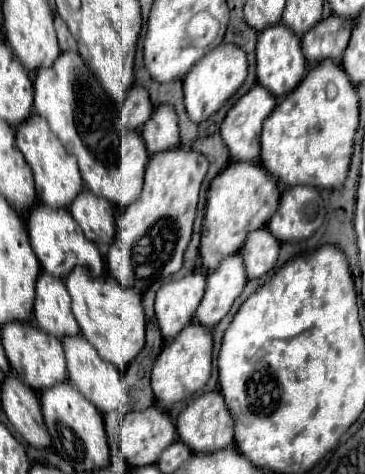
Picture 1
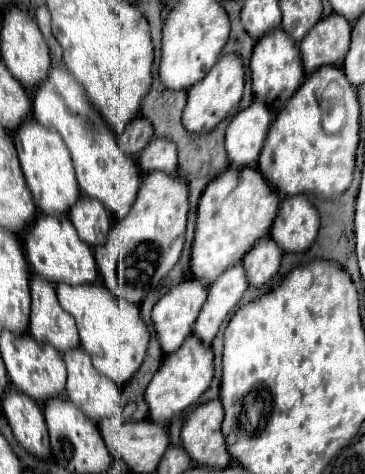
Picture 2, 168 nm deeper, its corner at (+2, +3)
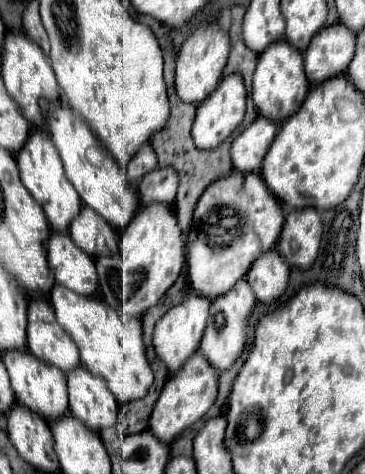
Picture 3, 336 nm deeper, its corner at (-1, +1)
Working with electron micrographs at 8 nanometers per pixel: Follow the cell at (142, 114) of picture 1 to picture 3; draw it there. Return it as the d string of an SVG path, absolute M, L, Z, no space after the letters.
M145 145L145 147L139 149L139 153L129 163L127 179L131 181L131 185L137 185L139 179L143 179L143 175L151 173L155 167L157 167L157 155L149 145Z

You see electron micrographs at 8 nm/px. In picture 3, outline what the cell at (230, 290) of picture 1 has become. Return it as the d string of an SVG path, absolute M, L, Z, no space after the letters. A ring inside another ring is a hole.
M245 279L235 283L235 287L229 293L225 293L225 295L217 297L215 301L211 301L209 323L207 323L205 335L201 339L201 345L199 345L199 353L207 359L207 363L217 373L227 371L237 361L237 357L243 353L243 349L247 345L247 339L249 339L249 317L251 317L255 305L257 305L257 299L255 299L255 295L253 295L253 291L251 291L251 287ZM217 313L225 315L225 325L221 329L215 325L215 319L213 319Z

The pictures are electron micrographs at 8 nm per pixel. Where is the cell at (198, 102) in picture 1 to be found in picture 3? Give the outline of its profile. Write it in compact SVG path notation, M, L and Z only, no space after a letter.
M229 75L229 77L221 79L217 89L203 103L197 105L197 117L195 117L195 123L191 129L195 145L203 151L217 149L243 123L245 101L247 101L247 91L245 91L241 75Z

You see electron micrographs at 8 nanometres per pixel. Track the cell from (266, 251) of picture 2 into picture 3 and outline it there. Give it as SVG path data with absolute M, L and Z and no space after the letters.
M271 249L251 265L247 283L251 285L259 303L271 305L289 285L289 263L275 249Z

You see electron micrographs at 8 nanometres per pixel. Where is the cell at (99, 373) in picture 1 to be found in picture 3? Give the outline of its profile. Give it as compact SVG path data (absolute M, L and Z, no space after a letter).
M83 365L67 375L69 381L69 409L91 431L113 427L119 405L105 381L89 373Z

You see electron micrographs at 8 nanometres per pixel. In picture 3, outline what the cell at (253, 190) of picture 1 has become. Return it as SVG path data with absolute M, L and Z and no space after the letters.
M233 171L211 183L201 195L187 241L187 275L189 285L203 297L215 299L225 295L243 279L251 263L265 251L273 249L285 215L279 201L267 191L257 173Z

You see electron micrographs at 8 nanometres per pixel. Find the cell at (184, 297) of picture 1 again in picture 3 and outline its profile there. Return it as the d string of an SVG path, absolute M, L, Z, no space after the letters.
M189 295L185 301L181 301L179 305L171 307L155 325L153 331L153 347L157 357L165 363L165 367L169 369L171 375L175 375L175 371L179 371L179 367L183 367L183 363L197 351L199 341L203 337L203 331L207 327L207 317L209 317L209 305L211 301L207 297L201 295Z

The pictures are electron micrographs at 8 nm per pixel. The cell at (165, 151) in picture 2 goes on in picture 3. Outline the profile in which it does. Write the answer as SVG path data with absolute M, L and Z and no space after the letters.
M155 169L149 175L143 177L139 183L139 197L143 205L151 203L163 203L163 205L173 205L175 193L177 193L177 173L175 169Z

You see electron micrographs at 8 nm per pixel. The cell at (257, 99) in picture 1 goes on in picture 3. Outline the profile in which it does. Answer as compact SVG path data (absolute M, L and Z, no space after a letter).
M257 117L235 141L231 147L233 165L241 173L257 173L261 169L261 161L275 139L277 125L267 117Z

